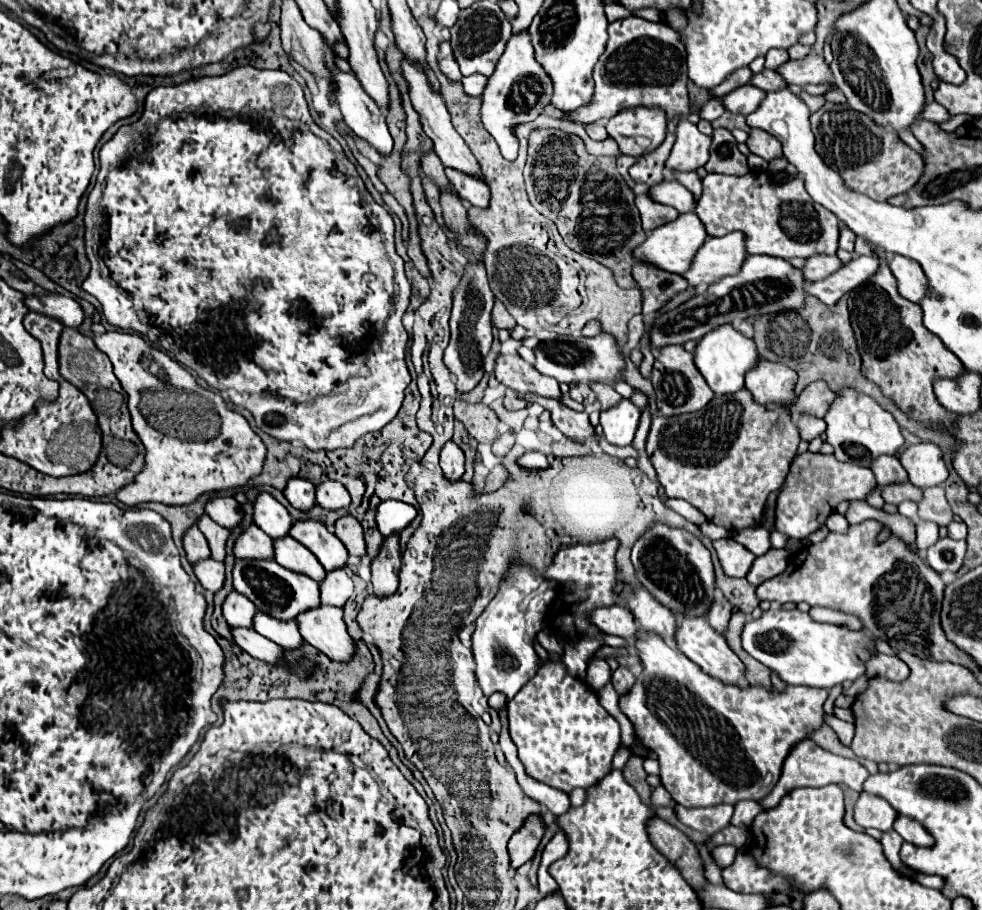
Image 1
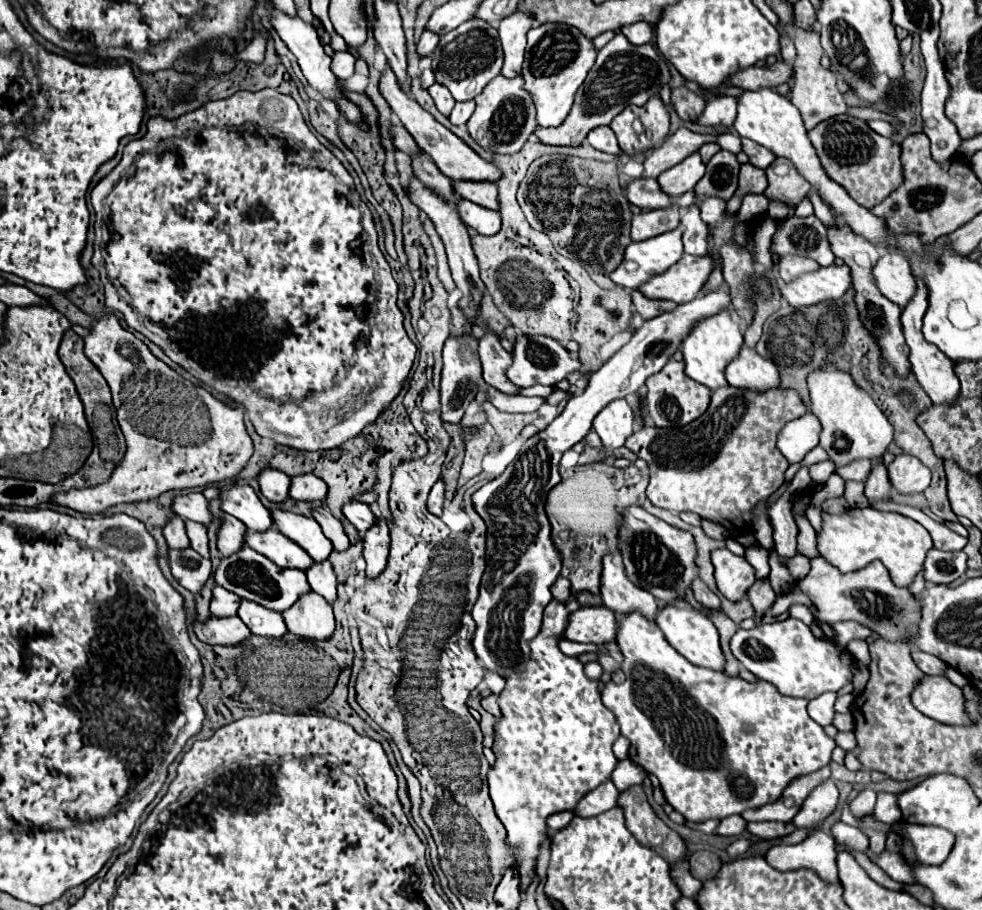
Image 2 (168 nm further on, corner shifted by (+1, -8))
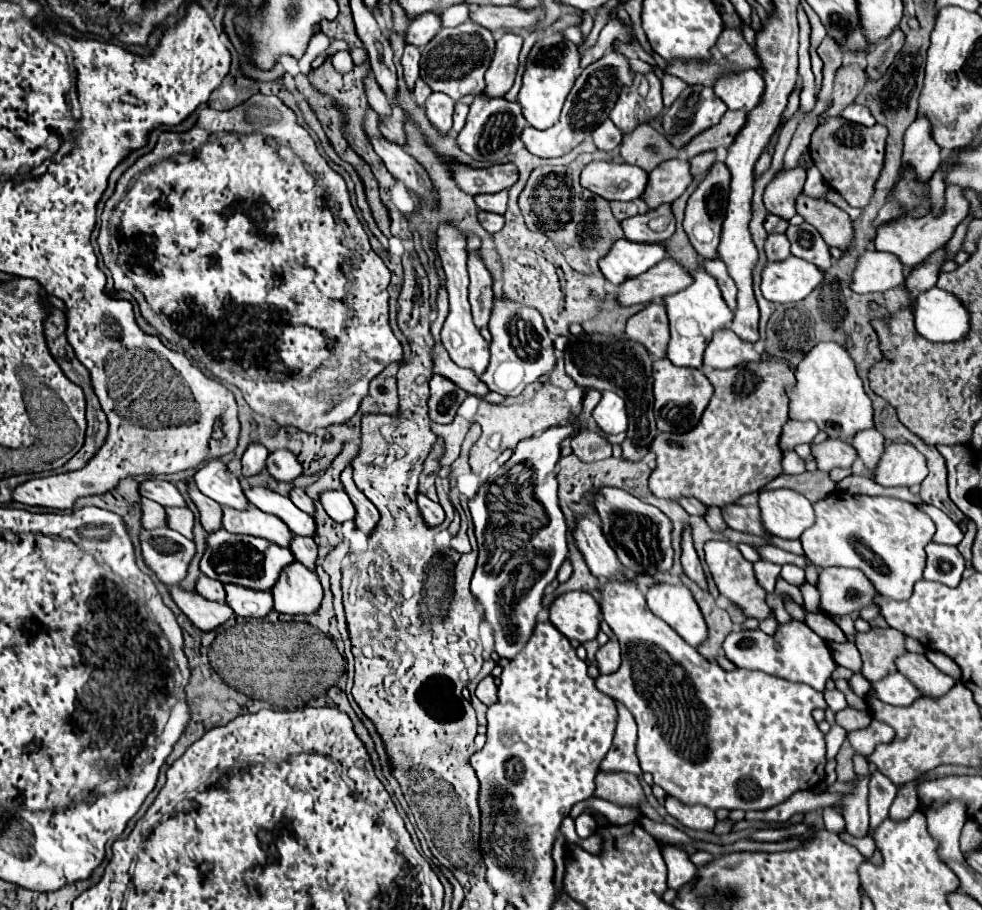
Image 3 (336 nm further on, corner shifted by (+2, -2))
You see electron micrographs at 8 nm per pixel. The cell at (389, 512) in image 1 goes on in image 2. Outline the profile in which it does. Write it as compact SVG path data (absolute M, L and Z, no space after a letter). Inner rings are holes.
M363 502L345 504L345 506L343 506L343 514L345 514L347 520L359 530L361 536L365 536L367 530L377 524L377 514L371 510L369 504L363 504Z

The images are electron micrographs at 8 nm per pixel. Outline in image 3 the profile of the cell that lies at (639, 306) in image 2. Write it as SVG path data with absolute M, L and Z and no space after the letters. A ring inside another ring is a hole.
M652 302L638 314L634 314L626 324L626 334L632 340L638 340L646 346L656 358L666 357L666 346L669 341L669 321L666 308L662 302Z

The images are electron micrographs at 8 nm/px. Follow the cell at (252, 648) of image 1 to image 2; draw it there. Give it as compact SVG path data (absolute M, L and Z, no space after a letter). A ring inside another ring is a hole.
M239 616L231 618L211 618L207 622L195 622L195 634L205 644L219 646L241 646L251 638L249 628Z

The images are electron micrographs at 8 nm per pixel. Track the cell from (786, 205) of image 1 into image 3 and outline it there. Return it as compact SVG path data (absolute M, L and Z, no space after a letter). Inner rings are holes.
M800 224L800 226L788 226L786 238L792 244L792 254L796 258L804 258L806 262L812 262L818 266L818 270L828 270L832 264L832 256L828 252L826 242L818 234L818 230L810 224Z

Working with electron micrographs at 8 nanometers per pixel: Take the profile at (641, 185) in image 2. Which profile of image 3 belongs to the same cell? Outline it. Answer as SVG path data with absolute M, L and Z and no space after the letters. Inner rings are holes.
M590 162L580 174L580 184L606 200L638 200L648 174L638 166L616 162Z

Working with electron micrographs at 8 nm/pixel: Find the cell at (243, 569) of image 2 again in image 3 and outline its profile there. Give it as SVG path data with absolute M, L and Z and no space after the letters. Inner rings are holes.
M220 528L216 532L210 532L206 538L206 550L200 560L200 572L220 582L232 582L254 590L270 590L276 584L284 566L290 564L292 560L294 556L290 554L288 548L282 548L258 536L230 534L224 528Z

